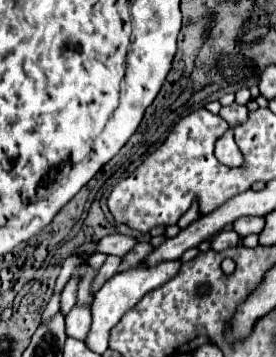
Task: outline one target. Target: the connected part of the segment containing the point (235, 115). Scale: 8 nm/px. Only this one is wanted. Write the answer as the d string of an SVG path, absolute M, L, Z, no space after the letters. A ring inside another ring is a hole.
M234 102L232 106L224 106L220 110L220 116L230 124L230 128L236 128L248 120L248 108Z

